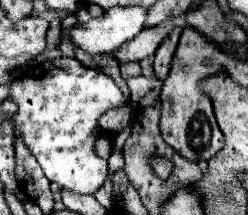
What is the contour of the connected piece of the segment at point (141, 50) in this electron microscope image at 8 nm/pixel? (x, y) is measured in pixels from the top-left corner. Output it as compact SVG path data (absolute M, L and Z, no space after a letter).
M177 16L171 20L165 20L163 24L155 26L155 28L147 28L143 32L139 32L139 36L135 36L135 40L129 40L127 44L123 44L121 48L117 48L113 54L113 58L119 64L127 64L127 62L139 62L147 56L153 56L155 50L159 48L161 40L171 32L171 28L181 26L185 28L185 16Z

